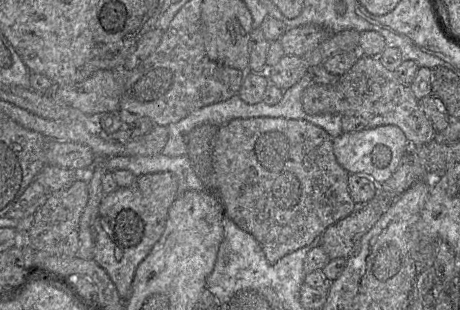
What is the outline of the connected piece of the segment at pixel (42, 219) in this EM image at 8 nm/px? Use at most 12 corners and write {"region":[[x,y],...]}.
{"region":[[88,183],[48,195],[27,242],[37,251],[76,257]]}

